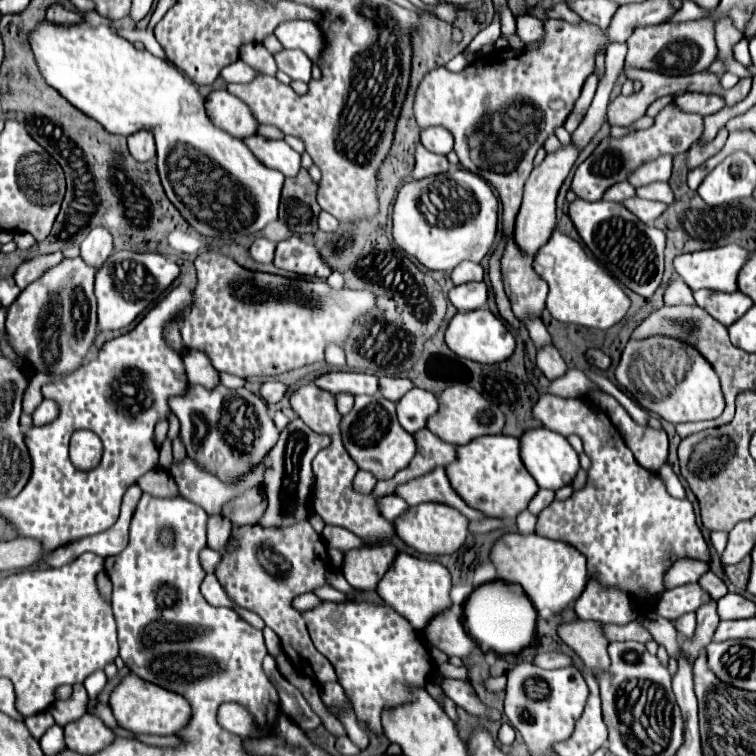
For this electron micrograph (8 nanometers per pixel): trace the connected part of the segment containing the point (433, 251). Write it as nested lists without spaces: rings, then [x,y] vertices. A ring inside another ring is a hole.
[[[452,168],[450,172],[440,174],[440,176],[404,182],[398,190],[394,210],[392,210],[392,238],[394,238],[394,242],[404,252],[414,256],[428,270],[450,272],[456,264],[460,264],[464,260],[480,262],[490,252],[490,248],[494,244],[496,228],[498,228],[498,198],[496,198],[496,194],[492,192],[492,188],[488,186],[486,180],[482,180],[480,176],[476,176],[474,172],[468,172],[464,168]],[[440,178],[450,180],[450,184],[454,188],[460,188],[460,196],[466,196],[462,226],[450,226],[450,228],[430,226],[418,208],[420,194],[426,192],[430,188],[430,184]]]

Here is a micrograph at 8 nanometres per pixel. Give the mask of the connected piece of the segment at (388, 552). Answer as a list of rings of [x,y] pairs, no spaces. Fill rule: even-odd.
[[[390,542],[350,550],[344,556],[342,574],[352,588],[376,590],[376,584],[388,570],[394,554],[396,548]]]

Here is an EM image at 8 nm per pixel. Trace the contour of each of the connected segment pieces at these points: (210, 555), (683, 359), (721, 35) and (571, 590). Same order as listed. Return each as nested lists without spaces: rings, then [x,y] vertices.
[[[204,548],[204,550],[200,550],[200,562],[202,562],[202,568],[210,574],[210,572],[214,572],[214,568],[216,568],[216,564],[220,562],[220,554],[218,552],[214,552],[212,548]]]
[[[664,336],[630,340],[622,352],[614,376],[618,384],[624,386],[642,408],[672,424],[712,420],[718,418],[724,410],[720,380],[712,372],[712,366],[692,346],[680,344],[680,340]]]
[[[720,18],[716,22],[716,42],[718,42],[718,54],[722,56],[732,56],[732,46],[742,38],[742,32],[732,24],[730,18]]]
[[[504,534],[492,546],[490,560],[496,566],[498,580],[520,584],[536,610],[548,608],[556,614],[576,602],[586,588],[586,558],[576,548],[560,540],[538,534]]]

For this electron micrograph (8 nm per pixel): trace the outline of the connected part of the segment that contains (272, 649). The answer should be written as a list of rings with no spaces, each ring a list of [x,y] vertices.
[[[267,626],[263,629],[263,636],[268,653],[275,657],[282,652],[282,646],[277,634]]]

